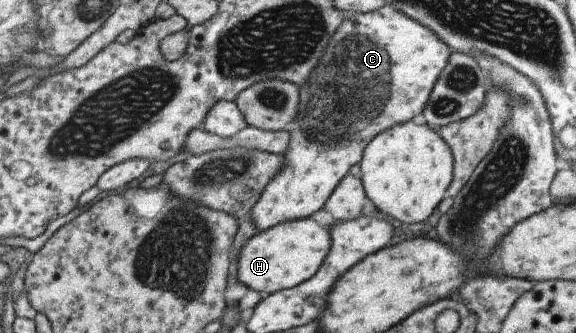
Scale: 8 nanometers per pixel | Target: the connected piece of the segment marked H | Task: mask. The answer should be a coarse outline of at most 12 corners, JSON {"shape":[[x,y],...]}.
{"shape":[[306,217],[257,231],[235,282],[265,296],[310,278],[330,248]]}

